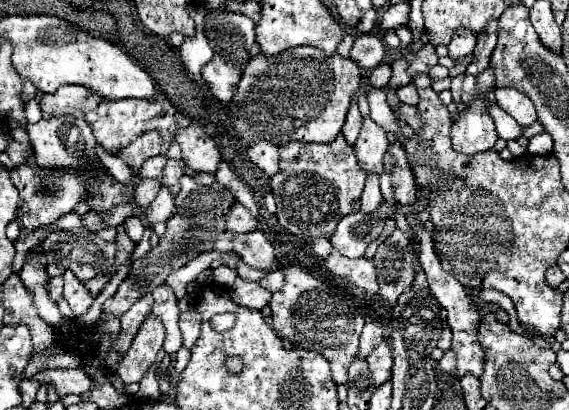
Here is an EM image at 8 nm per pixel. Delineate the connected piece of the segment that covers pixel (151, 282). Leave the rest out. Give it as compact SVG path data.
M182 176L180 184L182 184L182 188L176 196L176 216L172 216L172 220L166 222L166 228L168 228L166 234L160 238L160 244L156 248L152 248L146 258L132 262L132 270L126 276L126 280L120 284L118 292L104 302L104 306L102 306L104 316L114 314L120 318L140 296L144 296L152 288L164 284L166 276L170 272L176 272L178 268L186 266L196 256L210 252L218 234L226 230L224 218L226 218L228 210L232 208L232 204L236 204L234 192L226 186L220 186L218 182L214 182L212 186L200 186L190 176Z

